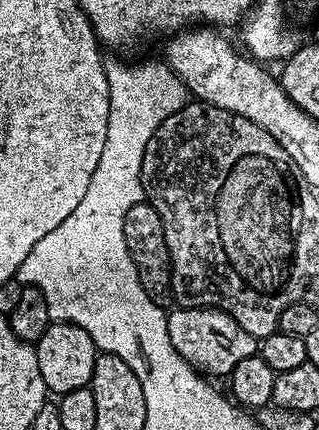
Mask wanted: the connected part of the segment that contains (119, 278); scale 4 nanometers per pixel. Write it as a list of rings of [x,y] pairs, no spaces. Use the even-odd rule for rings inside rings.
[[[107,57],[104,65],[108,80],[108,136],[104,152],[100,152],[100,164],[92,172],[84,200],[76,204],[64,224],[52,228],[24,256],[18,274],[26,274],[25,281],[37,286],[44,300],[48,300],[51,322],[71,322],[84,328],[99,351],[120,356],[139,377],[148,366],[162,360],[172,344],[166,327],[167,311],[144,292],[126,247],[124,216],[128,208],[144,198],[142,161],[148,140],[168,116],[186,107],[188,98],[185,93],[170,94],[172,71],[165,61],[121,62]]]

